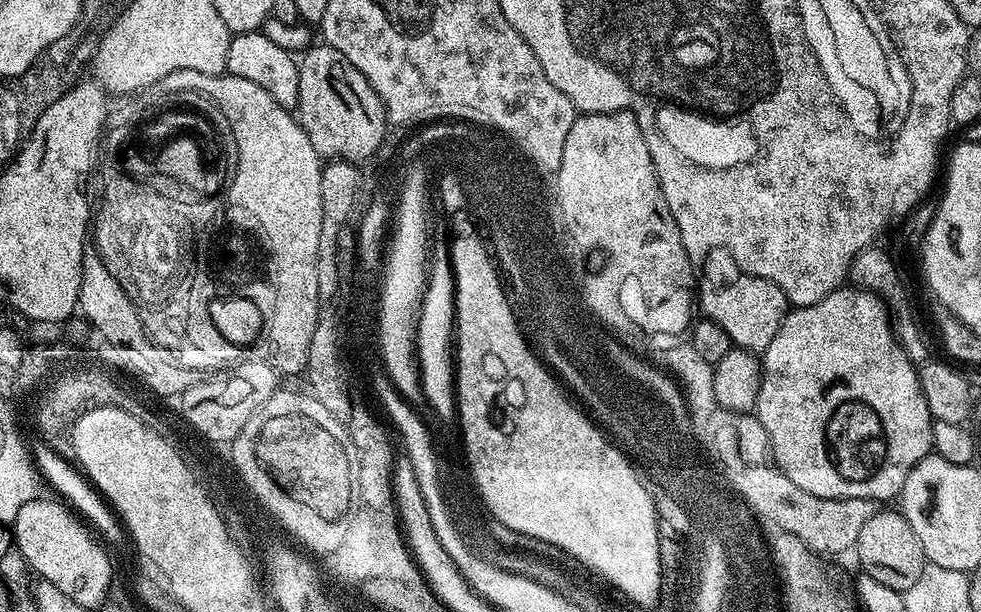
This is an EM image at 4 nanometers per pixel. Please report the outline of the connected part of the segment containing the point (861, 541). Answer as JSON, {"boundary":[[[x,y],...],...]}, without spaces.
{"boundary":[[[877,510],[862,526],[862,534],[858,534],[858,542],[854,556],[860,559],[863,575],[874,578],[874,582],[882,582],[882,586],[890,586],[890,590],[906,593],[918,578],[922,578],[926,567],[922,542],[918,542],[918,534],[910,526],[908,519],[899,511],[884,512]]]}

